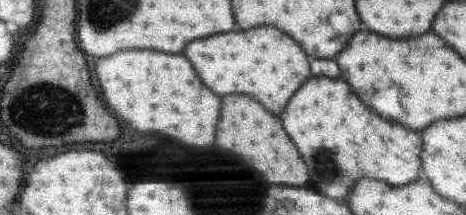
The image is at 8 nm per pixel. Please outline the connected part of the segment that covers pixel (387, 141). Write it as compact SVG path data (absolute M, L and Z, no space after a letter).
M308 79L284 109L280 119L284 119L288 135L296 139L300 155L308 159L314 187L324 191L324 195L332 195L334 199L344 197L360 177L384 179L386 183L401 186L422 175L423 138L418 137L420 133L372 113L342 79Z

